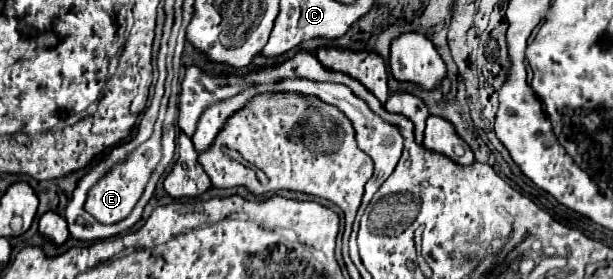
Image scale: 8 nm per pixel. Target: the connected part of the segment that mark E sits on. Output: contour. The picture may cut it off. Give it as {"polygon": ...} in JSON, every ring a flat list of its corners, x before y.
{"polygon":[[165,104,161,106,161,114,159,114,159,118,155,122,151,138,145,140,143,144,139,144,125,160,117,162,89,190,87,202,85,202,85,210,89,214,93,214,99,222,103,222,103,224,115,224,115,222,123,220,133,210,133,204,137,204,137,200,141,198,141,192,143,192,143,188,145,188,145,184,149,180,149,172,153,172,153,168,157,166,157,160,161,160,161,122,163,122,163,112,165,112]]}

